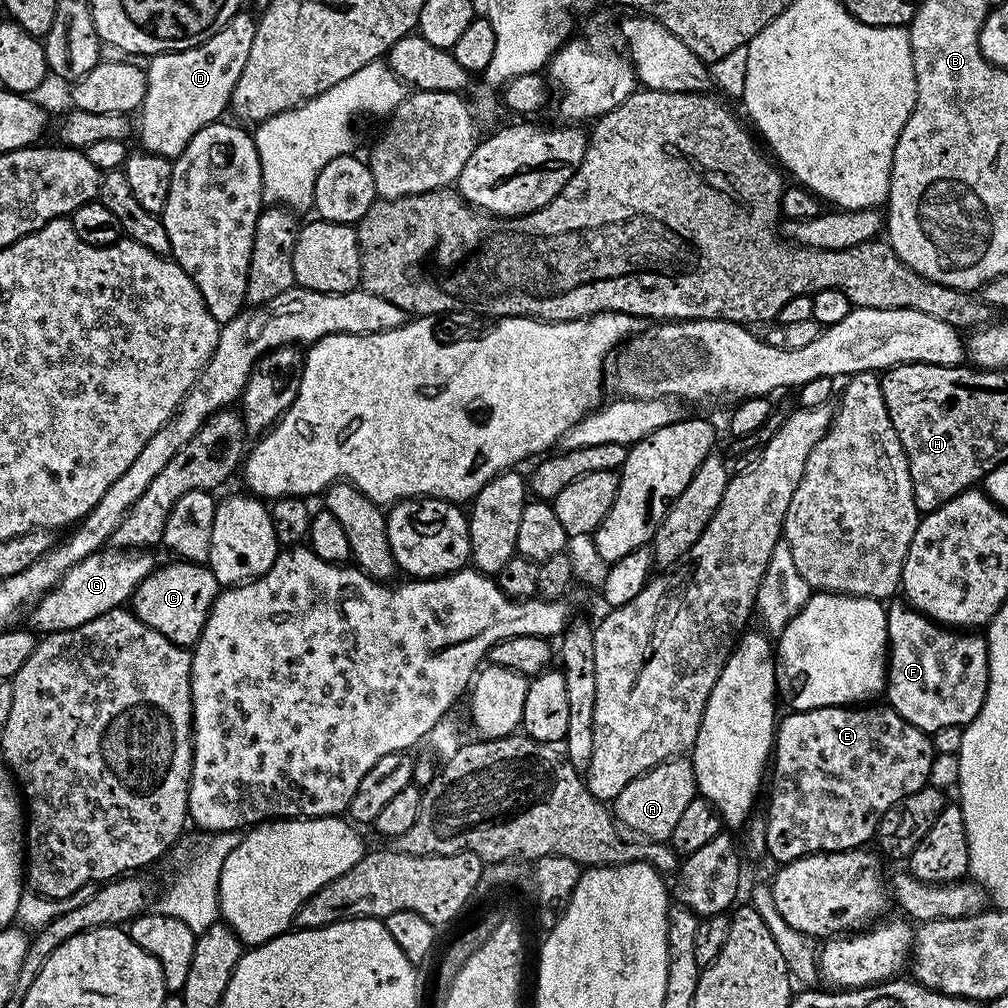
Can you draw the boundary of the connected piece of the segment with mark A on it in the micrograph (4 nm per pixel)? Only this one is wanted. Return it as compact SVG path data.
M683 755L673 756L671 760L663 760L649 772L643 772L629 782L622 794L616 796L614 815L620 823L630 826L630 830L642 834L645 840L668 842L671 841L674 826L678 826L686 806L690 806L690 802L697 799L697 796L696 775L691 759Z

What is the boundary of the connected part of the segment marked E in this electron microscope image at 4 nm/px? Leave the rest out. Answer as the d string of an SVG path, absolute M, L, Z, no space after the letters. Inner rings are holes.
M837 706L835 708L815 708L814 710L810 710L809 712L798 712L795 710L789 711L787 714L788 717L781 719L779 723L777 723L774 729L774 751L770 756L770 780L772 776L772 793L768 796L768 812L766 812L766 846L768 847L767 855L769 857L776 859L775 862L777 865L783 866L789 864L790 862L794 862L798 858L802 858L803 856L812 856L816 852L850 852L853 850L860 850L865 847L864 844L867 840L871 841L876 834L876 828L880 825L880 819L882 818L882 814L886 814L886 810L890 810L890 806L894 806L895 804L900 804L902 802L902 798L906 798L910 794L914 794L918 790L922 790L928 784L928 775L930 774L930 766L932 765L932 757L934 755L934 749L932 746L932 738L931 735L927 732L923 732L918 726L914 726L910 722L906 722L906 718L902 718L898 713L893 710L890 706L883 706L884 708L868 708L872 706Z

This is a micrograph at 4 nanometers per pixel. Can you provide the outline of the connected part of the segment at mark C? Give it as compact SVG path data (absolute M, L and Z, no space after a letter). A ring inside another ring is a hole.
M172 562L153 567L152 573L134 590L130 611L146 626L158 630L170 642L181 646L195 645L206 626L206 618L216 601L222 585L216 581L207 564Z

